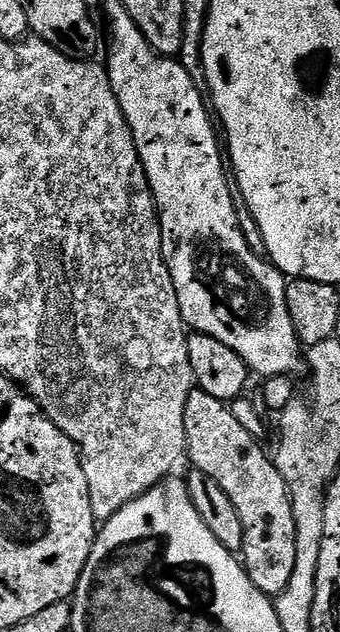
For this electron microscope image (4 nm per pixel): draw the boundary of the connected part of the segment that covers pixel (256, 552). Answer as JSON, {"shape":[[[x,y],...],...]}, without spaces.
{"shape":[[[193,390],[189,393],[189,401],[185,405],[185,437],[187,438],[187,454],[186,458],[191,459],[191,467],[194,470],[201,471],[213,477],[213,481],[217,481],[217,485],[221,485],[221,489],[225,489],[225,497],[229,497],[229,501],[233,501],[233,505],[237,509],[237,517],[241,517],[241,525],[245,525],[245,541],[243,542],[243,549],[241,552],[241,562],[244,571],[247,572],[249,581],[253,581],[253,585],[257,585],[257,589],[261,593],[265,593],[269,597],[280,595],[283,590],[289,585],[289,579],[293,577],[293,565],[297,565],[297,521],[293,519],[293,505],[291,504],[291,494],[285,485],[285,481],[281,477],[281,473],[275,467],[272,456],[266,455],[263,452],[263,447],[256,436],[249,433],[249,429],[237,421],[237,417],[233,417],[230,406],[224,400],[217,397],[209,397],[209,393],[201,390]]]}

